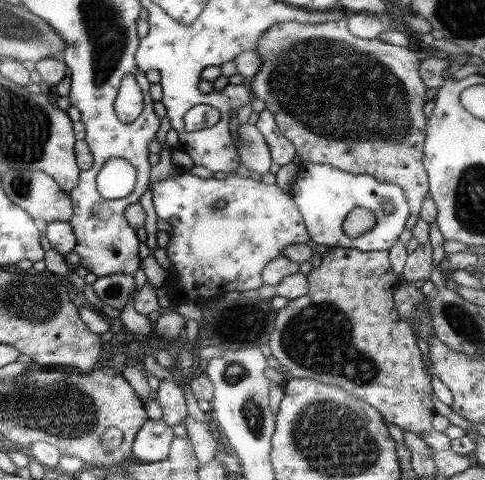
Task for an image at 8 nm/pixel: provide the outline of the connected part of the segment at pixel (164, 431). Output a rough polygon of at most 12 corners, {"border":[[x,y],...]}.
{"border":[[146,420],[132,444],[134,462],[166,462],[174,432]]}

